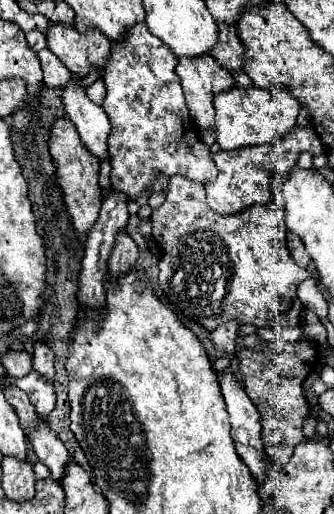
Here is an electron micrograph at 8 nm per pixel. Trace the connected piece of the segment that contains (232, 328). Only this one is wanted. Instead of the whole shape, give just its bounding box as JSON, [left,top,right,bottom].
[212,321,240,355]

